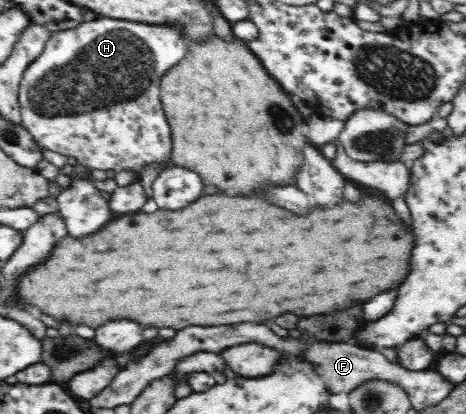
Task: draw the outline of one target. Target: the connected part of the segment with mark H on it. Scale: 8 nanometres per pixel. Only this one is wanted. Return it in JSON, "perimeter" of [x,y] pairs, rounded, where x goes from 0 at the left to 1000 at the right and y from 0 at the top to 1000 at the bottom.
{"perimeter":[[[208,43],[195,53],[172,53],[170,63],[148,68],[148,72],[124,72],[109,80],[109,92],[101,97],[88,130],[77,135],[49,169],[45,193],[39,198],[39,261],[43,261],[43,280],[47,283],[47,304],[71,329],[71,333],[88,353],[101,362],[124,367],[135,377],[161,379],[172,403],[182,401],[202,411],[204,420],[217,423],[227,411],[258,415],[260,411],[283,411],[296,428],[311,401],[328,396],[328,391],[358,391],[365,377],[367,333],[363,333],[363,304],[358,290],[345,271],[345,246],[337,242],[341,232],[341,213],[337,213],[337,179],[354,174],[354,164],[363,164],[363,155],[376,155],[388,135],[397,135],[397,72],[376,63],[376,58],[320,58],[311,53],[281,53],[281,48],[234,48],[225,53],[225,43]]]}

